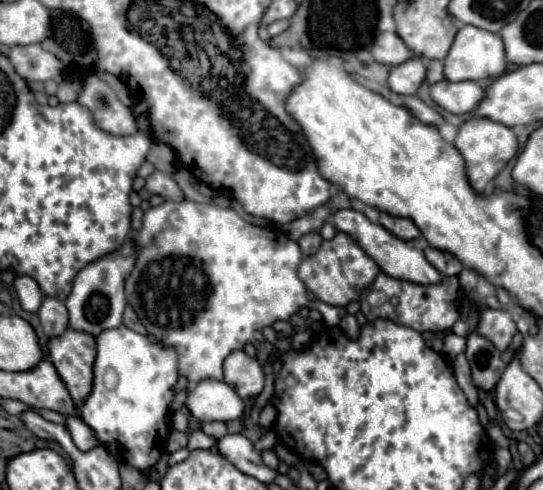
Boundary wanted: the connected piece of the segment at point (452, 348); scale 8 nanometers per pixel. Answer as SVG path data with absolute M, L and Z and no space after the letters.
M450 333L444 338L443 352L447 354L450 359L454 359L459 353L465 351L466 342L465 337Z

